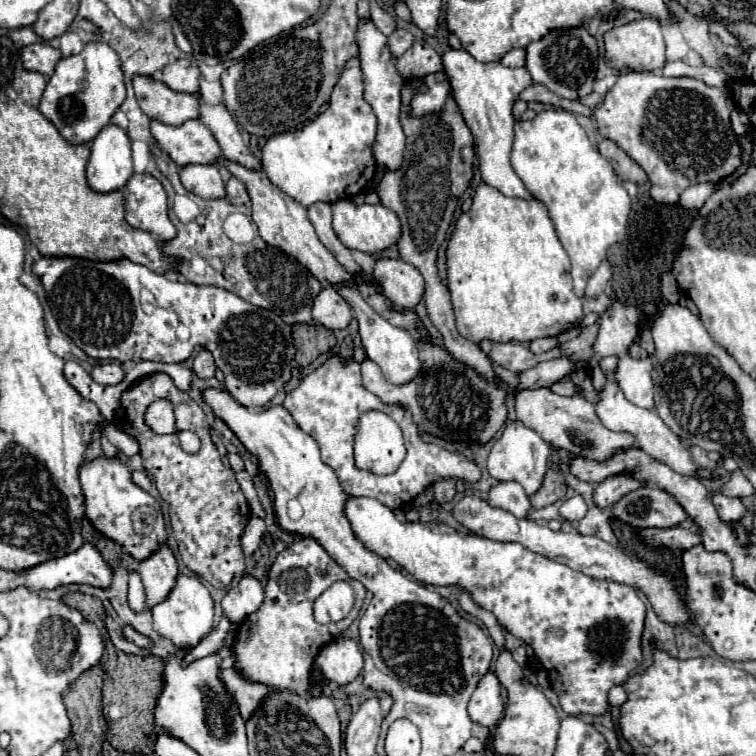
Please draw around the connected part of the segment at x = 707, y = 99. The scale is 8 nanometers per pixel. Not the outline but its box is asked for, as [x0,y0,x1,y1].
[593,71,743,203]

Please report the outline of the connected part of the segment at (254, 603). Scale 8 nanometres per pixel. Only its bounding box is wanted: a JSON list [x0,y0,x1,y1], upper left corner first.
[221,573,263,623]

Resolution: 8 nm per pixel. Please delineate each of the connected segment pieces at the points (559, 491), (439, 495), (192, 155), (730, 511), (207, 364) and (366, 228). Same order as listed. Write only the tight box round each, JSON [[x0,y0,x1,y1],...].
[[529,453,567,509],[433,479,455,505],[151,119,221,167],[713,493,747,523],[193,349,217,379],[331,199,401,253]]

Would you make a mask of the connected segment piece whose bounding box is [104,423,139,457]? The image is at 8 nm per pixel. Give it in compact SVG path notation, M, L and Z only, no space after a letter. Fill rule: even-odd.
M108 423L104 432L109 442L118 448L125 456L131 457L139 452L139 444L136 439L117 429L113 423Z

